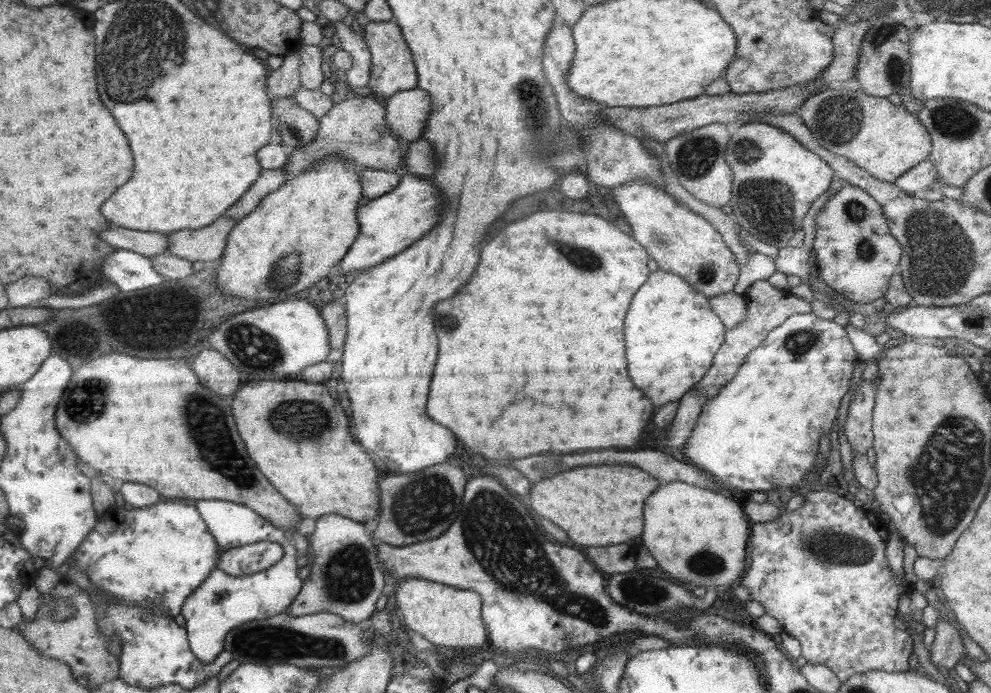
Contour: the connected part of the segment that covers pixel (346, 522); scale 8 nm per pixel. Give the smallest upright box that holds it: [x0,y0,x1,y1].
[286,515,384,624]

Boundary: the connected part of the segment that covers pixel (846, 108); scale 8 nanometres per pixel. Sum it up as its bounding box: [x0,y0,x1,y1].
[797,86,931,183]

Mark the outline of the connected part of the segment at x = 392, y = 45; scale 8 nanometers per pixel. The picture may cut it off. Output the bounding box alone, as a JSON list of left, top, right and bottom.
[363,22,418,101]

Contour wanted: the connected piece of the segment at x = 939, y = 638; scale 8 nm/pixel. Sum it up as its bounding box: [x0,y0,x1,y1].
[930,616,966,670]

